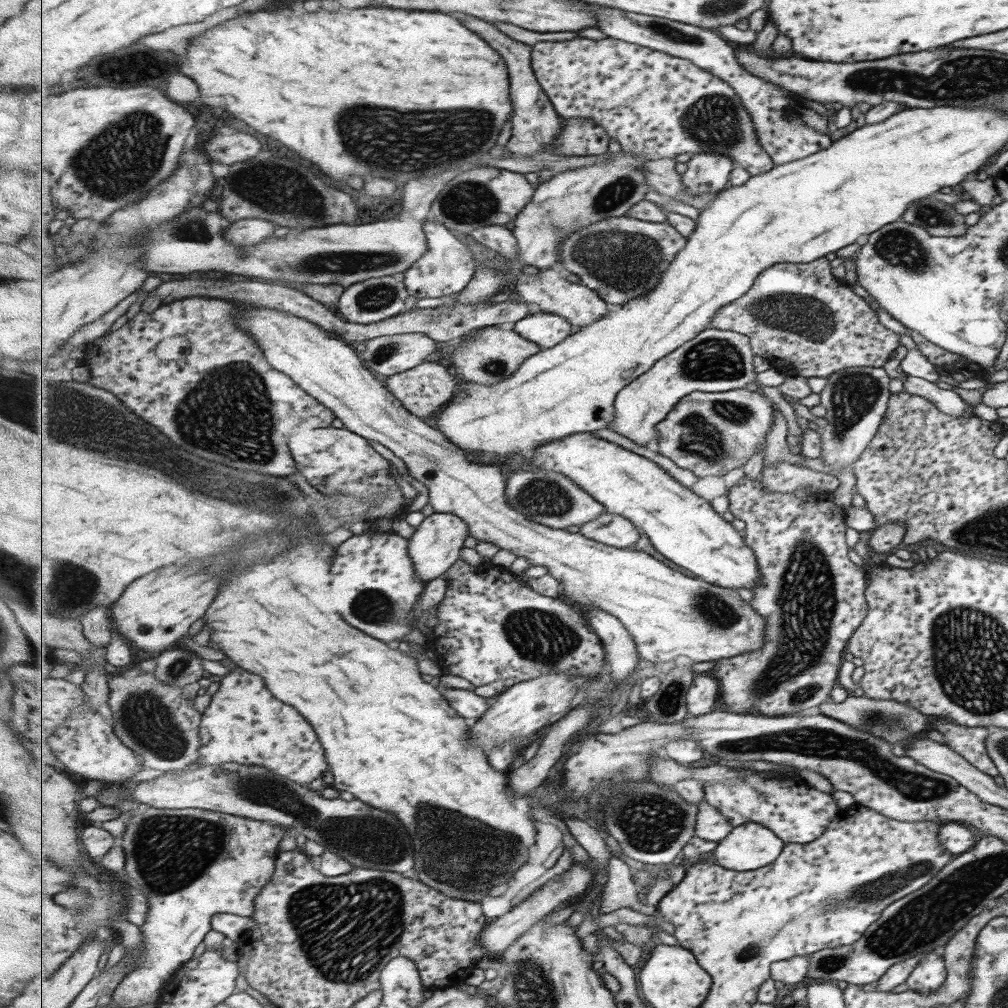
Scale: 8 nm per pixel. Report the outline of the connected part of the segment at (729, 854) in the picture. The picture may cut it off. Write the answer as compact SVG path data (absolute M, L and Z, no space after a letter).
M749 822L735 830L713 851L717 864L737 872L759 870L774 863L782 855L786 844L759 822Z

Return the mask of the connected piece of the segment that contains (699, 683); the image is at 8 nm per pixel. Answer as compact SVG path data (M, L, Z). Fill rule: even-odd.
M708 673L697 674L688 691L688 712L693 717L713 712L719 698L720 682Z

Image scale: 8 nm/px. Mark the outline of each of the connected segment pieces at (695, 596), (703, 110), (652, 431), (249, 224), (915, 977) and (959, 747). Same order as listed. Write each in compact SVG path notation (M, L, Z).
M230 300L231 303L235 304L242 316L242 322L240 322L239 328L245 329L247 332L251 333L251 336L257 340L257 344L261 346L263 354L267 358L269 364L275 368L277 371L281 371L284 374L287 374L289 378L293 379L295 383L301 385L301 388L304 388L311 397L314 397L318 402L321 402L324 406L327 406L330 410L333 410L333 413L336 414L336 417L342 421L343 426L346 429L351 429L351 432L363 436L363 438L368 438L371 441L381 443L386 448L390 449L396 456L402 459L405 463L405 466L409 470L409 474L419 482L422 482L426 488L429 490L429 503L432 508L437 513L453 513L457 516L460 516L463 520L467 521L467 524L470 525L470 534L478 541L484 540L485 542L491 542L500 546L503 550L510 550L516 556L522 556L531 564L531 566L546 566L549 569L550 575L554 577L560 585L563 586L563 599L574 604L586 604L587 607L597 607L612 616L617 617L621 622L629 629L629 632L632 634L632 637L637 643L638 653L645 660L653 662L656 666L661 665L663 662L671 662L675 660L677 656L686 656L692 661L696 662L715 662L720 660L727 660L739 655L745 655L751 651L764 648L766 643L766 620L763 618L763 614L757 613L754 606L749 602L745 602L739 592L736 589L725 588L722 586L717 586L716 584L708 583L703 579L689 578L685 576L683 572L677 572L677 570L671 570L669 566L665 566L663 562L659 562L657 558L653 558L651 554L647 552L641 552L640 550L635 550L634 548L617 548L608 544L603 544L598 540L593 540L590 537L586 537L583 533L573 533L568 532L565 529L556 529L547 526L546 524L539 524L536 520L531 520L524 512L521 512L519 509L511 506L506 495L507 483L508 480L505 480L503 472L494 465L482 465L481 463L473 464L469 462L470 458L468 453L463 449L460 449L456 444L453 444L447 436L441 432L437 427L429 426L427 422L423 422L421 418L415 416L413 413L409 412L407 408L403 408L401 400L395 398L388 388L383 386L384 382L377 380L373 371L367 370L363 366L363 360L359 358L361 354L357 354L357 351L353 350L351 343L346 342L337 335L332 335L327 332L325 329L321 329L318 324L315 324L314 321L307 320L303 317L295 316L294 313L285 312L282 309L267 308L265 306L256 306L255 304L246 304L245 302L240 302L239 300Z
M579 37L565 42L540 41L532 47L532 67L535 71L538 81L541 83L546 95L555 105L557 112L563 118L587 118L601 124L603 129L607 130L607 135L614 138L624 152L633 152L641 154L649 159L675 158L679 154L688 153L690 156L698 154L722 154L734 160L734 164L742 166L748 170L752 176L759 176L775 168L775 161L772 156L763 148L757 130L755 130L755 121L750 110L743 104L736 88L733 88L729 82L723 80L715 73L702 69L691 60L671 56L668 52L659 52L652 48L640 47L639 44L628 43L626 40L617 40L605 38L601 40L591 40L589 38Z
M708 328L705 332L699 333L699 336L694 340L691 340L690 343L683 344L683 347L679 347L678 351L673 352L671 355L665 356L662 360L659 360L658 364L655 364L655 367L651 369L651 371L645 372L639 379L635 379L633 382L630 382L622 392L619 392L619 395L615 400L615 418L611 423L610 429L631 439L633 442L638 445L645 446L645 444L649 444L651 440L655 440L659 438L658 432L658 424L667 418L674 409L678 406L678 404L686 399L688 395L691 395L693 392L728 392L733 390L738 390L740 388L745 388L745 386L749 386L749 384L759 384L759 388L763 388L763 385L760 382L757 382L757 372L755 372L755 354L752 350L750 337L746 336L746 334L739 332L732 332L717 328Z
M263 218L241 219L230 226L225 238L240 248L257 246L271 236L277 227L274 222Z
M940 951L925 953L923 960L919 960L907 976L905 988L920 993L934 991L941 986L945 977L946 970Z
M935 720L932 724L943 736L943 744L962 756L977 770L992 777L997 776L998 770L989 758L984 745L989 733L988 727L964 727L945 720Z

